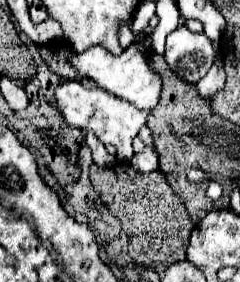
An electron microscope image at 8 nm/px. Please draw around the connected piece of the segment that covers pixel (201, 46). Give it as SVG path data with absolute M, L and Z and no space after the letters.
M181 26L167 36L165 62L185 82L199 82L211 68L213 58L215 50L205 34L197 34L187 26Z

